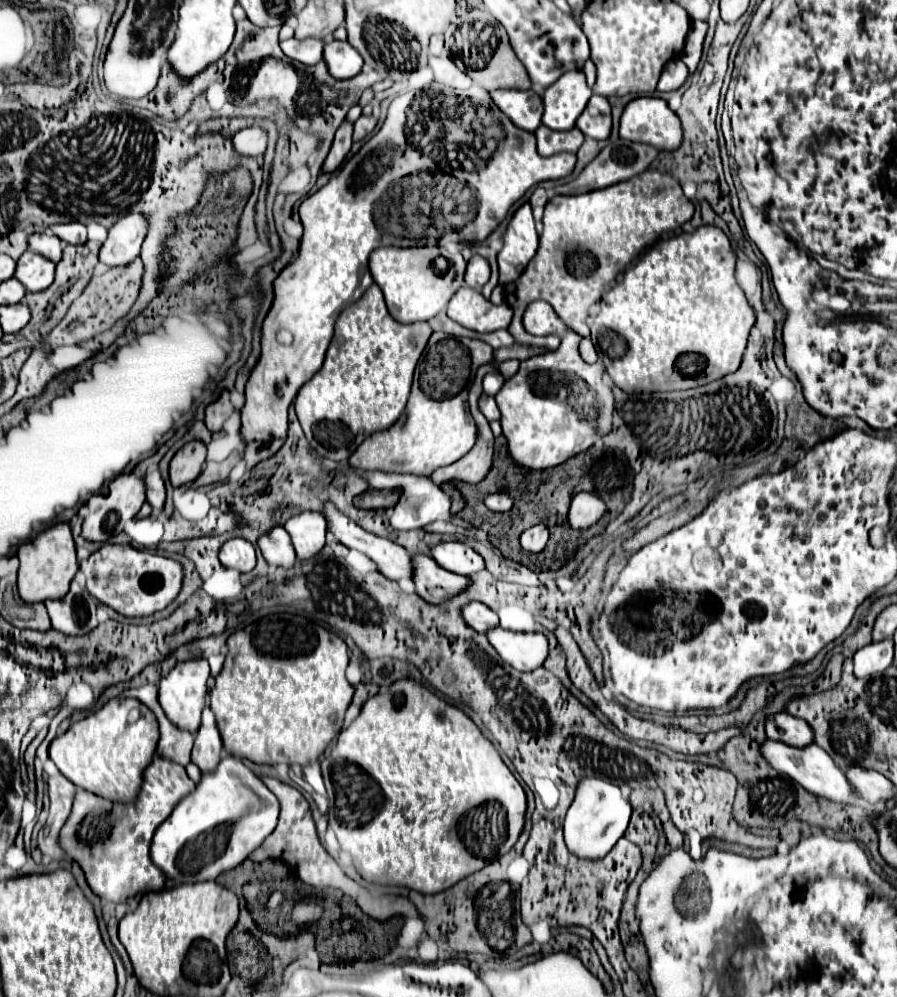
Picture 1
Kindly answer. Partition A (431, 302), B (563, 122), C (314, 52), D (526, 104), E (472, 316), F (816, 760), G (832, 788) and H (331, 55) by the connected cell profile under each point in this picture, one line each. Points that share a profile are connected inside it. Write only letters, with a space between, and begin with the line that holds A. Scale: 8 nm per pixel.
A
B
C
D
E
F G
H

